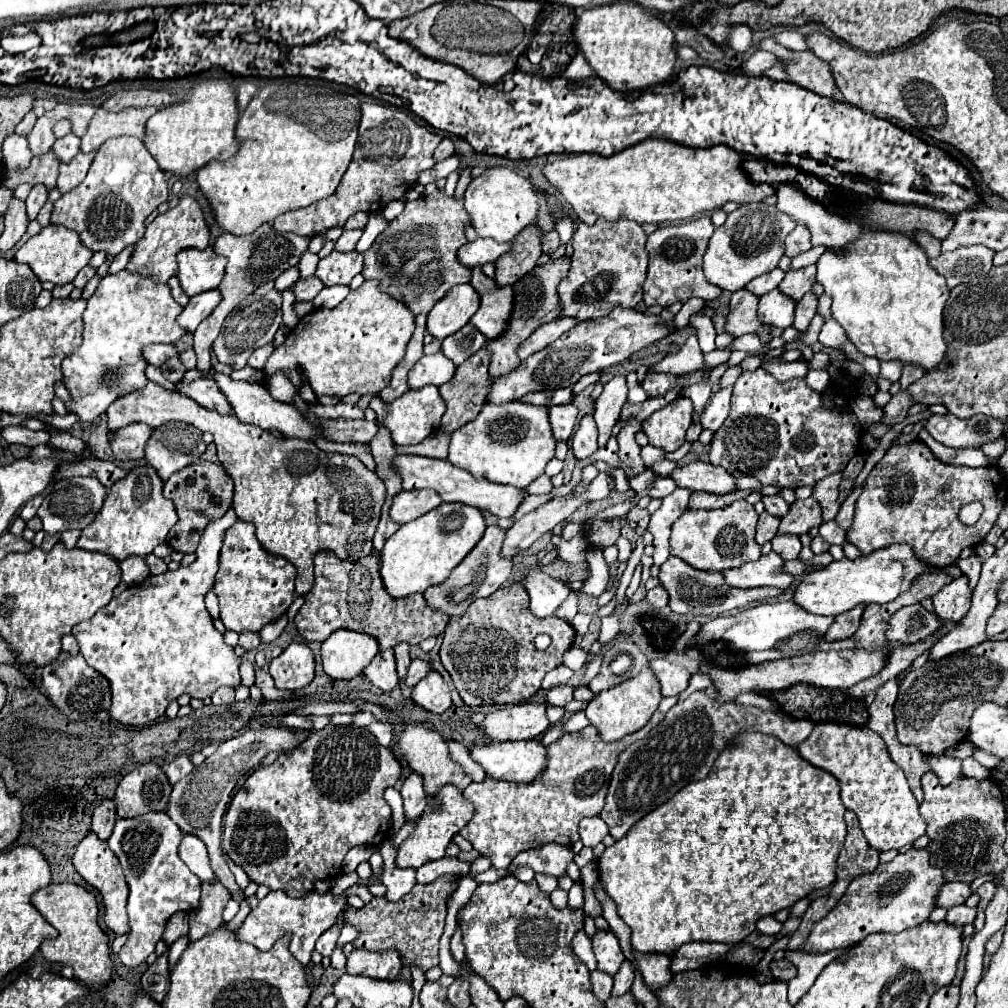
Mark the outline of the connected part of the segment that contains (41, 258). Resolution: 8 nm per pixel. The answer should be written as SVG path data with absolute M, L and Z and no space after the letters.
M53 223L43 227L37 235L29 237L29 241L23 243L23 247L15 255L15 259L19 263L29 265L41 281L51 281L55 285L71 283L77 277L77 273L89 263L91 257L93 257L93 251L81 243L81 239L79 239L79 235L75 235L75 231L53 225Z

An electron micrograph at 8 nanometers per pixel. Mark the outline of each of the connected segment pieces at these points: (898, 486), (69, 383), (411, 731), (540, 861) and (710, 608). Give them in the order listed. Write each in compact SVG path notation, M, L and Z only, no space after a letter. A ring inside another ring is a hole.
M921 441L893 445L867 477L863 493L855 503L855 519L847 541L853 543L861 555L869 555L893 543L909 543L919 559L925 559L933 567L947 567L959 559L965 547L983 543L1005 499L1007 481L995 465L977 469L953 467L937 461L931 449ZM973 501L979 501L985 511L975 525L967 527L959 521L957 513L963 505ZM887 523L897 523L897 527L887 527Z
M121 271L117 275L105 275L97 287L97 291L87 301L87 309L83 313L83 343L63 361L63 385L71 393L71 403L65 405L69 413L75 413L81 421L93 421L107 407L121 395L129 393L131 389L141 389L147 385L145 365L147 361L141 355L141 347L149 343L175 343L179 341L185 331L177 325L177 315L183 311L171 297L169 285L155 285L151 279L143 279L135 273Z
M403 725L403 729L395 729L395 731L399 733L399 749L401 749L405 761L409 763L409 767L423 777L423 787L425 787L427 795L435 795L447 783L453 783L459 789L465 789L473 781L463 771L463 767L449 757L447 743L441 739L439 733L425 729L423 725Z
M549 843L537 849L519 853L509 865L509 871L513 871L517 865L529 865L535 873L547 873L553 877L561 877L567 873L567 865L571 859L573 859L571 847Z
M669 557L665 565L661 565L661 575L659 575L661 585L669 593L669 607L675 613L691 613L691 615L707 615L707 617L719 617L723 613L729 613L739 607L747 607L751 603L763 601L767 597L777 597L783 591L775 587L755 587L755 589L737 589L737 587L727 587L723 583L723 573L707 573L707 571L695 571L693 567L687 567L687 563Z

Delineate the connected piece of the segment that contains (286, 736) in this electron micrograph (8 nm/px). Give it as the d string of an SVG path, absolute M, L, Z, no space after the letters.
M301 729L245 731L243 735L221 743L217 747L217 751L199 765L199 769L195 767L187 779L181 779L177 785L173 785L173 791L171 791L171 797L169 797L167 815L171 815L171 819L179 825L179 829L183 833L197 835L207 845L211 869L215 871L217 879L231 893L233 891L241 891L241 889L235 883L235 877L233 877L231 869L227 867L227 857L221 851L221 819L223 819L223 813L227 809L227 803L231 801L229 793L235 789L237 781L243 775L247 775L249 771L253 771L253 769L257 769L261 765L265 755L269 755L271 751L281 751L281 753L289 751L293 747L297 747L307 735L309 735L309 731L301 731Z

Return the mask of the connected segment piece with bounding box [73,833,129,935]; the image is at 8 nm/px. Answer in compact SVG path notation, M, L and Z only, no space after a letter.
M89 833L75 849L75 855L73 855L73 865L77 869L77 873L91 885L95 887L101 897L103 897L103 905L105 905L105 915L103 915L103 921L105 925L115 933L115 935L125 935L129 931L129 925L127 925L127 911L125 911L125 905L127 905L127 883L123 879L123 871L119 867L119 861L115 859L113 851L107 847L105 841L101 841L95 833Z

